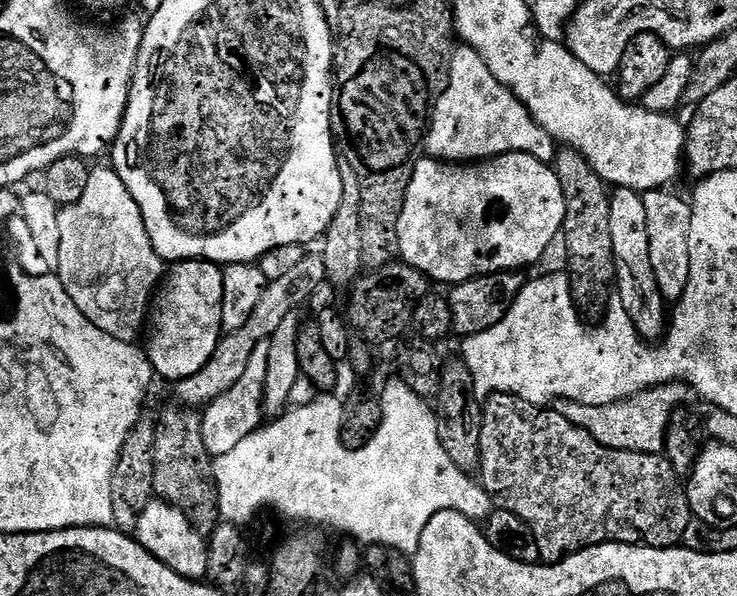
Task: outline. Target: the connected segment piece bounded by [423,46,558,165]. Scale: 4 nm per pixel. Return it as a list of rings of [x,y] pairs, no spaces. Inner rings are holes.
[[[460,46],[452,53],[448,84],[430,112],[423,147],[429,157],[445,162],[479,162],[511,152],[530,154],[551,165],[558,145],[526,110],[526,106],[494,74],[473,48]]]

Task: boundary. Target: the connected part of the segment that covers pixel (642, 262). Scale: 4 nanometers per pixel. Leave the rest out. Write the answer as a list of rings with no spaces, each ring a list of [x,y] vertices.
[[[618,188],[611,193],[610,246],[614,246],[614,288],[615,291],[620,291],[618,303],[626,310],[630,322],[634,322],[636,333],[640,337],[648,342],[659,341],[666,324],[666,301],[658,290],[658,282],[654,278],[654,265],[650,262],[650,233],[646,226],[646,206],[641,193],[629,188]]]

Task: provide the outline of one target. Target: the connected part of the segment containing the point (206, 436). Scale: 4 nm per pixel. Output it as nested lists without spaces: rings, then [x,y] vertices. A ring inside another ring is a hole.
[[[268,340],[258,342],[254,346],[254,354],[250,354],[250,362],[243,372],[242,378],[238,378],[235,386],[230,386],[226,394],[214,398],[203,409],[200,425],[202,426],[202,442],[206,444],[206,450],[212,457],[222,454],[230,454],[242,438],[250,438],[257,428],[261,427],[265,419],[264,414],[264,387],[266,386],[266,362],[270,362],[270,346]]]

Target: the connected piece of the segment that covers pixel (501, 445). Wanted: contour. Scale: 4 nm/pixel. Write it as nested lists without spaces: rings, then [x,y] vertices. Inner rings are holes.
[[[493,392],[491,396],[487,397],[482,408],[478,476],[489,496],[503,511],[518,514],[518,518],[522,518],[522,522],[526,522],[526,526],[530,526],[530,530],[538,542],[541,561],[547,565],[560,564],[566,557],[574,555],[575,552],[592,548],[595,544],[645,544],[650,548],[674,548],[681,543],[683,535],[686,534],[687,524],[694,518],[692,508],[688,505],[685,485],[662,454],[642,454],[641,452],[607,448],[594,442],[594,438],[590,438],[590,434],[586,434],[586,430],[578,430],[578,426],[566,422],[566,418],[562,418],[562,414],[558,414],[551,407],[537,406],[505,392]]]

